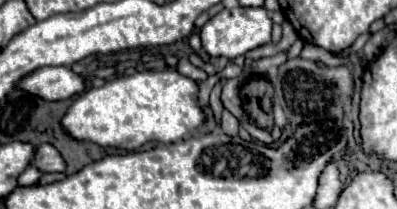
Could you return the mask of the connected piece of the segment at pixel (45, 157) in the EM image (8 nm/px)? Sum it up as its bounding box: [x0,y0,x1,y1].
[32,144,66,174]

